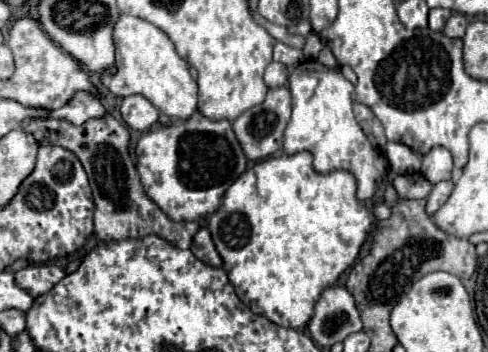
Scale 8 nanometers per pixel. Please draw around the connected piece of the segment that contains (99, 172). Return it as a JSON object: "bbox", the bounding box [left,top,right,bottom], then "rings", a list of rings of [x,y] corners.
{"bbox":[22,116,200,248],"rings":[[[106,116],[104,120],[88,120],[82,126],[74,126],[74,124],[66,124],[66,120],[54,120],[54,118],[26,118],[22,122],[22,130],[30,132],[38,144],[58,144],[70,152],[74,152],[78,156],[78,160],[82,162],[88,180],[90,180],[90,188],[92,188],[92,196],[94,196],[94,204],[96,204],[96,212],[94,212],[94,234],[98,240],[102,242],[112,242],[112,240],[124,240],[124,238],[142,238],[148,234],[156,234],[164,240],[168,240],[170,244],[178,246],[178,248],[190,248],[194,234],[200,230],[198,222],[174,222],[170,220],[148,196],[146,190],[142,186],[138,168],[136,168],[136,158],[130,154],[128,144],[130,144],[130,132],[124,124],[120,124],[118,120],[114,120],[112,116]]]}

